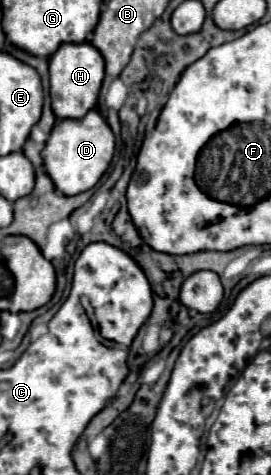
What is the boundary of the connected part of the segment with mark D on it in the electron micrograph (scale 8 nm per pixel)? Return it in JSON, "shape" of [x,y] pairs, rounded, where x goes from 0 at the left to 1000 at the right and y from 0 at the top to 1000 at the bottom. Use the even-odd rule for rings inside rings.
{"shape":[[[336,229],[299,251],[218,251],[151,326],[166,339],[166,360],[196,377],[203,394],[232,411],[284,411],[336,398],[380,373],[417,335],[417,322],[424,322],[417,276],[402,272],[373,238],[358,229]]]}

